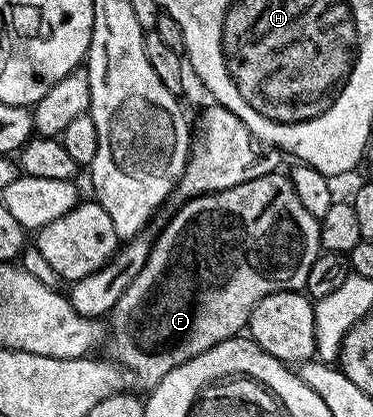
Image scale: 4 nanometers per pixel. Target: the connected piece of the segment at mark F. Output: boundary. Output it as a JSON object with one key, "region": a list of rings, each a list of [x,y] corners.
{"region":[[[285,173],[255,177],[255,181],[243,181],[243,185],[235,185],[231,189],[213,191],[210,195],[198,195],[195,199],[182,202],[180,206],[181,208],[170,217],[169,224],[158,233],[157,240],[155,238],[152,240],[147,261],[143,269],[139,269],[139,277],[135,277],[135,281],[127,285],[123,297],[119,297],[111,312],[113,329],[111,325],[111,334],[107,339],[110,351],[108,354],[133,373],[136,382],[141,385],[142,383],[156,385],[163,376],[171,373],[171,369],[183,365],[191,357],[211,349],[224,339],[240,336],[248,328],[251,313],[255,305],[263,301],[263,297],[280,291],[301,291],[304,288],[307,273],[311,273],[311,265],[315,265],[315,257],[322,252],[320,222],[314,215],[307,213],[303,201],[299,201],[299,193],[295,193],[295,185],[291,185],[288,174]]]}

